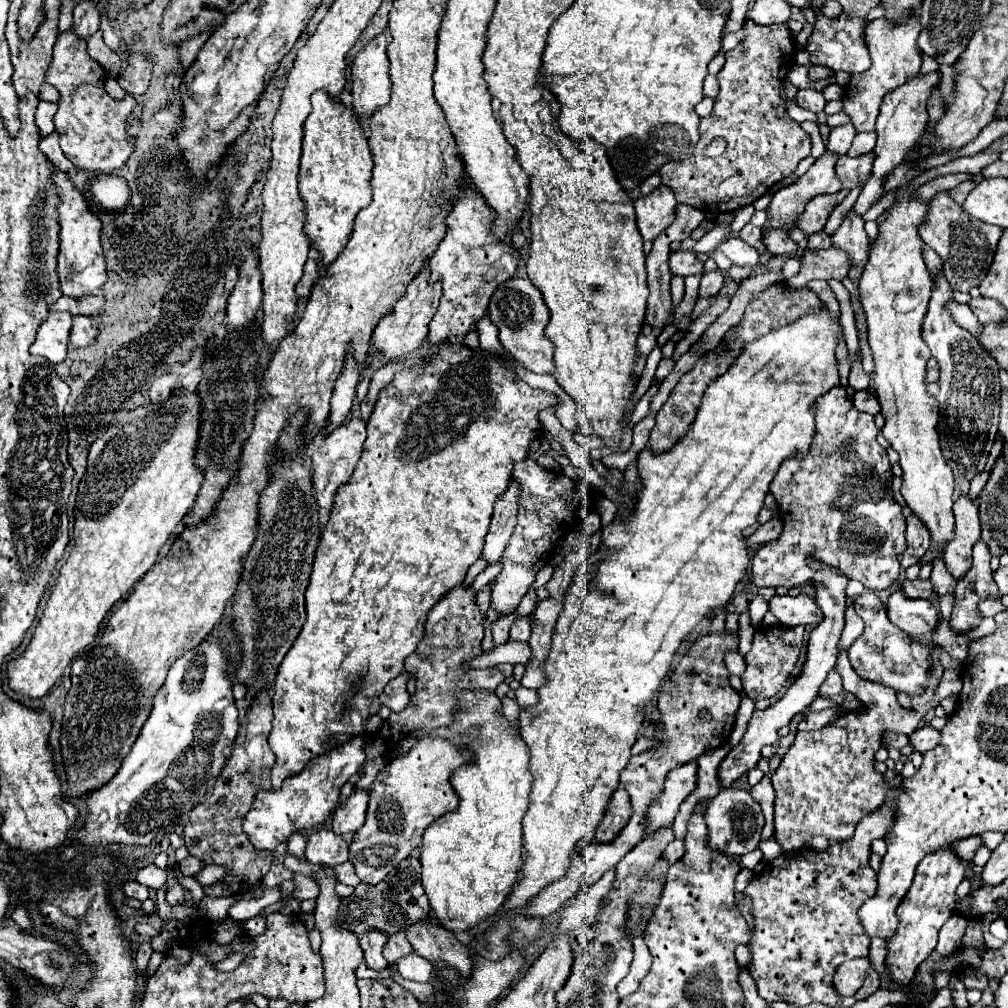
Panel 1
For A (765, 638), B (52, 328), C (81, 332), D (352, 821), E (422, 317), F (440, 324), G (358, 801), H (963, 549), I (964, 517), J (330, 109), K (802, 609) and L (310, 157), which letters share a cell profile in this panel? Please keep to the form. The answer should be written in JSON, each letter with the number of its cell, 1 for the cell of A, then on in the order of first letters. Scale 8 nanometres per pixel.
{"A":1,"B":2,"C":3,"D":4,"E":5,"F":6,"G":4,"H":7,"I":7,"J":8,"K":9,"L":8}

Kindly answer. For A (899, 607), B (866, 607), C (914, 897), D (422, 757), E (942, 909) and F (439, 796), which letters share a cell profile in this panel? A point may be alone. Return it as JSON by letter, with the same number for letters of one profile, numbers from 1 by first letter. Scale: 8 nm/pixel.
{"A":1,"B":2,"C":3,"D":4,"E":3,"F":4}

